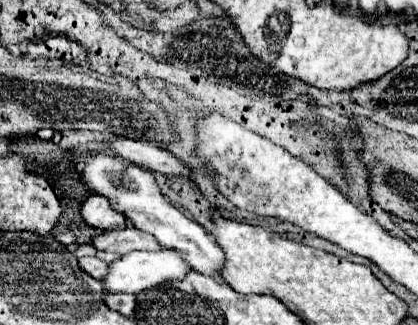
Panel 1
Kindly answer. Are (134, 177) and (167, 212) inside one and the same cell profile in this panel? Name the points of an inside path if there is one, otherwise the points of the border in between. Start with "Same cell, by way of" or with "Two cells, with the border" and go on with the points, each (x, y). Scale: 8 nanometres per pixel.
Same cell, by way of (145, 192)

